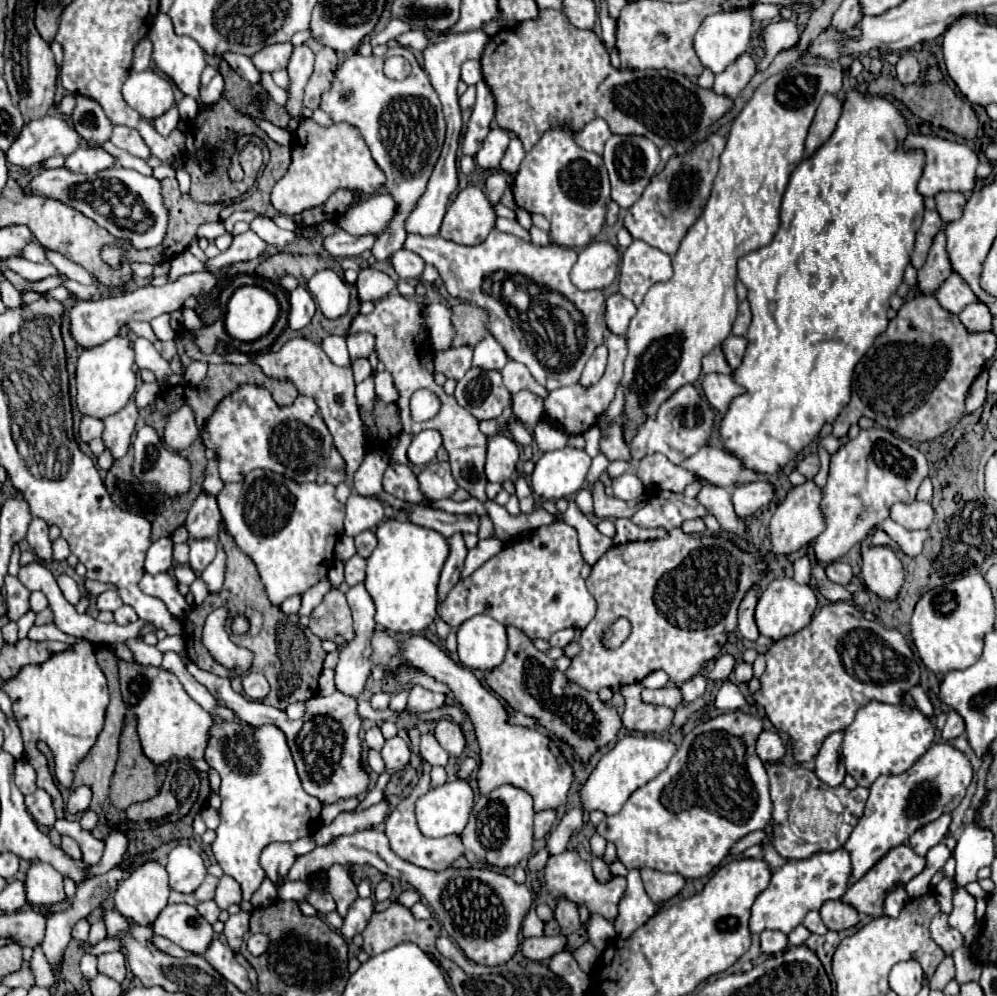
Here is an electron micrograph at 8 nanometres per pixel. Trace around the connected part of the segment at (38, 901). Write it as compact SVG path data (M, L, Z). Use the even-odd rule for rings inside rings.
M34 860L26 872L24 880L26 888L26 898L32 906L54 906L64 900L64 888L62 888L62 874L52 868L46 862ZM38 876L38 878L36 878Z

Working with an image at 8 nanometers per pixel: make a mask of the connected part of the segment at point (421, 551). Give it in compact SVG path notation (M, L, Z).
M396 518L382 522L376 528L376 538L378 546L368 558L366 568L366 590L376 604L376 624L400 634L418 634L436 618L436 586L448 558L448 542L436 530Z

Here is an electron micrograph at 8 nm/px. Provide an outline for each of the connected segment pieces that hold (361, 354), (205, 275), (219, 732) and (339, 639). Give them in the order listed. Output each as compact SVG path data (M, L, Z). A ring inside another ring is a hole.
M354 334L348 338L348 354L350 362L358 358L368 358L374 350L374 338L370 334Z
M224 266L216 272L200 272L200 274L188 274L180 276L174 282L168 282L164 286L144 286L134 292L126 292L122 296L102 296L98 300L88 300L88 302L74 302L74 306L68 308L68 330L70 336L78 342L82 348L94 348L104 342L108 342L112 336L118 334L118 330L130 322L130 320L150 322L160 314L180 310L184 300L190 296L202 296L210 294L214 286L232 270L232 266Z
M224 720L214 724L210 728L204 760L222 778L222 820L216 828L212 854L224 874L232 876L242 886L242 898L250 900L264 882L260 852L272 842L296 842L304 836L312 836L320 824L322 806L316 798L302 790L286 736L272 724L264 724L260 728L252 728L240 720ZM254 750L258 750L258 754Z
M330 590L318 608L310 614L308 628L322 640L334 640L336 644L350 642L354 638L352 612L346 596L340 590Z

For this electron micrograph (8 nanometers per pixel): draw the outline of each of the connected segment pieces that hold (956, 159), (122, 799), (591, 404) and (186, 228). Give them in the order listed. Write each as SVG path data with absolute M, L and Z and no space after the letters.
M908 136L904 142L906 148L922 148L926 150L926 166L924 174L918 182L918 192L922 196L936 196L942 190L950 192L972 192L976 186L976 168L980 164L978 154L968 148L966 144L950 142L946 138L936 138L936 136Z
M128 714L128 716L130 718L124 720L124 728L122 728L122 736L120 736L120 756L118 756L116 770L114 770L112 784L110 784L110 806L116 812L126 812L126 808L130 804L146 802L146 800L154 798L162 786L160 770L142 752L138 732L136 732L136 720L132 714Z
M610 334L608 340L606 340L606 346L610 350L610 356L608 356L608 366L606 366L606 372L604 376L592 386L592 388L584 388L580 384L574 384L574 386L566 386L566 388L558 388L558 390L552 390L546 398L544 398L544 420L548 420L552 426L564 430L568 436L576 436L576 434L584 434L588 428L592 428L600 414L610 406L610 402L614 400L614 392L616 392L616 386L622 378L622 364L624 364L624 358L628 354L626 350L626 338L624 336L616 336L616 334Z
M162 180L162 196L164 196L164 204L168 208L168 232L162 240L160 246L156 248L148 248L148 250L140 250L138 252L138 262L148 262L148 264L160 264L160 262L170 262L174 256L178 256L180 252L184 252L190 242L196 238L196 230L200 224L204 222L218 222L218 212L220 212L220 204L198 204L194 202L188 194L182 194L178 190L178 182L176 180Z

